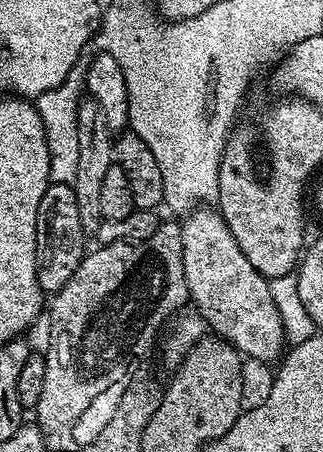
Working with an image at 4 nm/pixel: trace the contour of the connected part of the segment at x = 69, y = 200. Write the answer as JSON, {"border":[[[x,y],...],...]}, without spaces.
{"border":[[[50,182],[47,190],[43,190],[43,198],[39,202],[37,215],[37,277],[41,283],[41,291],[45,294],[55,294],[71,282],[75,270],[79,270],[84,258],[85,225],[79,218],[79,202],[75,202],[75,190],[71,184],[55,184]]]}

